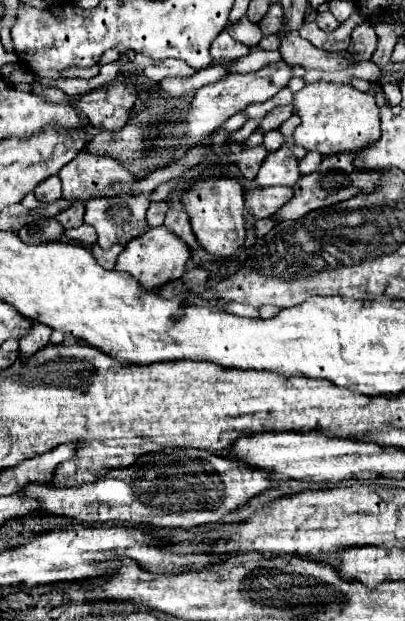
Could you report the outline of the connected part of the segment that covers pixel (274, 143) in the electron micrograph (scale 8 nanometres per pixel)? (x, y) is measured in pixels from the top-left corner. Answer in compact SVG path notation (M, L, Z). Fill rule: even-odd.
M273 130L273 132L267 132L267 134L265 134L263 146L267 148L267 152L273 152L273 150L277 150L283 142L285 142L285 140L283 140L283 134L279 134L279 130Z

